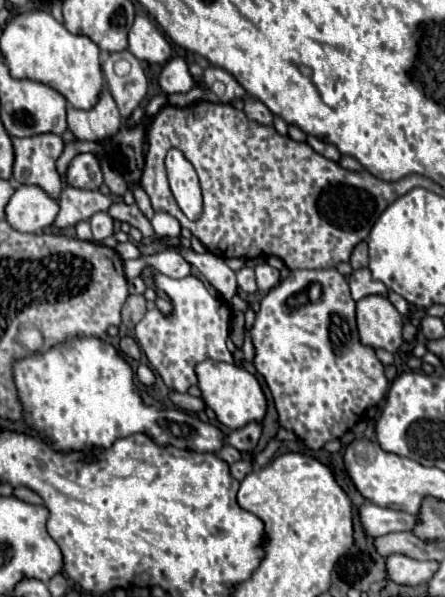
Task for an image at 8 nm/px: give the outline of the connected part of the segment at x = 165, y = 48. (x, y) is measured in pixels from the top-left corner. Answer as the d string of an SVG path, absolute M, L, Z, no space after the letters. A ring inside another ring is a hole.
M135 17L129 31L129 51L147 63L163 65L171 57L171 45L159 25L149 17Z

